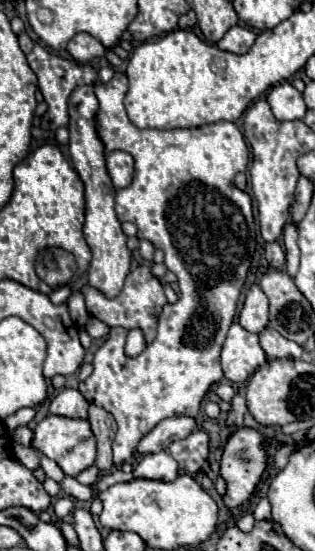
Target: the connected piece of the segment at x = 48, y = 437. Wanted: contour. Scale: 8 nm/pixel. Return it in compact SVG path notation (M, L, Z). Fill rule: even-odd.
M48 415L46 419L42 419L36 425L34 437L32 437L32 447L36 451L40 451L42 455L46 455L48 459L56 461L58 467L70 477L76 477L80 471L94 465L94 459L96 459L96 439L92 435L90 423L84 419L68 419L68 417L60 417L60 415Z

